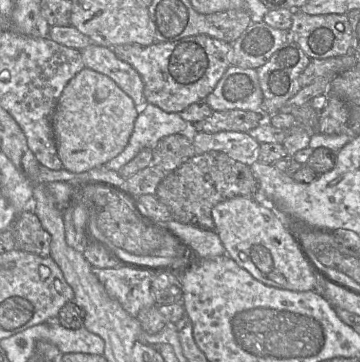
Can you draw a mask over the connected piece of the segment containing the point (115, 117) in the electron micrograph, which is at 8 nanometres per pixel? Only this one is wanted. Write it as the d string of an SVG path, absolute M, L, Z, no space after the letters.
M86 67L79 71L63 89L52 117L63 168L73 173L86 172L119 155L130 139L139 108L108 76Z

